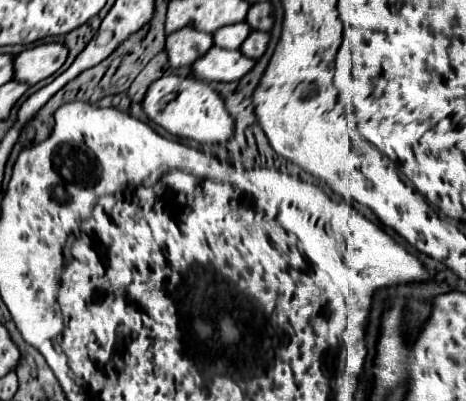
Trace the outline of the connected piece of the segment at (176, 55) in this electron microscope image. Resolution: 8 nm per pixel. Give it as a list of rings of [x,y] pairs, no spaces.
[[[179,29],[167,35],[165,41],[165,51],[169,55],[171,67],[193,65],[209,51],[209,47],[213,47],[213,37],[207,33],[199,33],[197,29]]]

